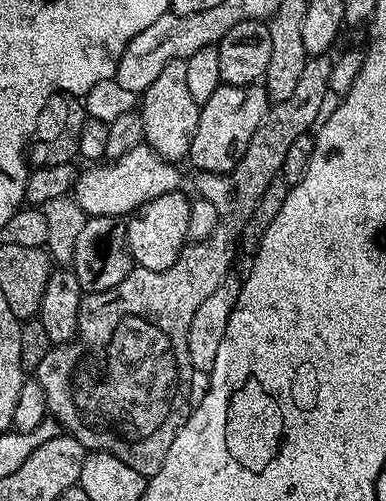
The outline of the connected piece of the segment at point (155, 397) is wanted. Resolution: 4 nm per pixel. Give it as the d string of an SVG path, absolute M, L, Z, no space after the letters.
M327 56L308 59L292 96L268 107L265 118L261 118L261 126L253 130L249 147L245 154L241 154L241 162L237 162L232 172L199 172L196 175L195 188L199 191L196 193L213 202L217 210L215 232L204 240L184 244L177 262L173 262L169 270L145 270L135 266L129 275L117 282L117 286L104 292L86 293L79 307L79 331L75 339L66 346L52 346L49 354L41 358L41 366L37 366L33 378L44 391L47 411L66 435L81 442L83 449L115 455L146 478L161 470L161 462L165 462L173 438L177 438L181 426L193 411L193 369L189 362L189 326L193 314L197 314L201 302L217 290L221 278L232 271L239 235L253 210L257 210L257 202L261 202L261 194L265 194L269 182L280 179L291 143L320 123L325 112L323 103L329 97L331 66L332 61Z

